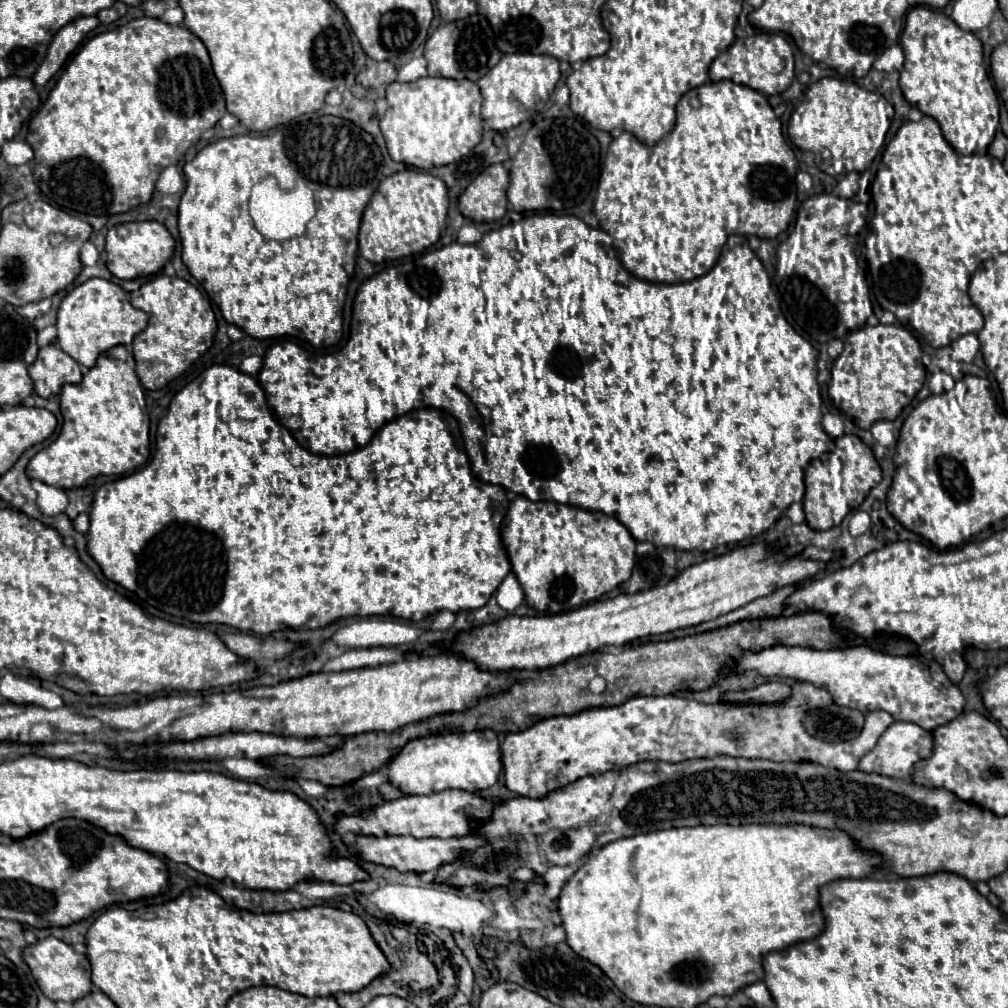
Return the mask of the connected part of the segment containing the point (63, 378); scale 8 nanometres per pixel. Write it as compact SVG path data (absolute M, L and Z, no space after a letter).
M49 344L39 350L37 360L29 366L29 376L35 394L41 398L55 398L63 384L81 382L81 366L57 344Z

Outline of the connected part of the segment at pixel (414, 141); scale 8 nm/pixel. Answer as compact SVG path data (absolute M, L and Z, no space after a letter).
M425 76L407 84L391 82L387 86L387 102L389 110L381 118L381 134L395 162L429 170L457 162L481 142L481 92L471 80Z

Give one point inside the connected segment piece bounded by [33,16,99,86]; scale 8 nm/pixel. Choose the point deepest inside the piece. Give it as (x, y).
(69, 37)

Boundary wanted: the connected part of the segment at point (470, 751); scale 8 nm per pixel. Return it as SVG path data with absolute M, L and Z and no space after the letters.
M493 730L429 734L409 740L401 752L387 762L389 782L403 794L433 794L441 790L479 792L491 788L501 772L501 754Z

